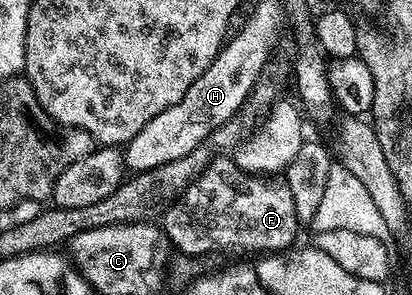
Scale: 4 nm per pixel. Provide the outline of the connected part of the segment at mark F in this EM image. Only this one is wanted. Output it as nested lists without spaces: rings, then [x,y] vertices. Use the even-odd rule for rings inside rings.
[[[232,158],[211,159],[205,170],[165,209],[160,224],[171,245],[188,256],[230,252],[233,248],[278,254],[291,247],[289,244],[300,231],[296,202],[285,179],[245,172]]]

